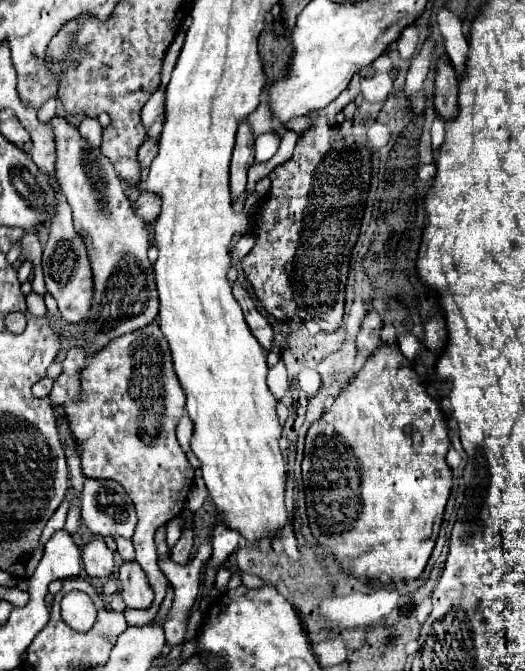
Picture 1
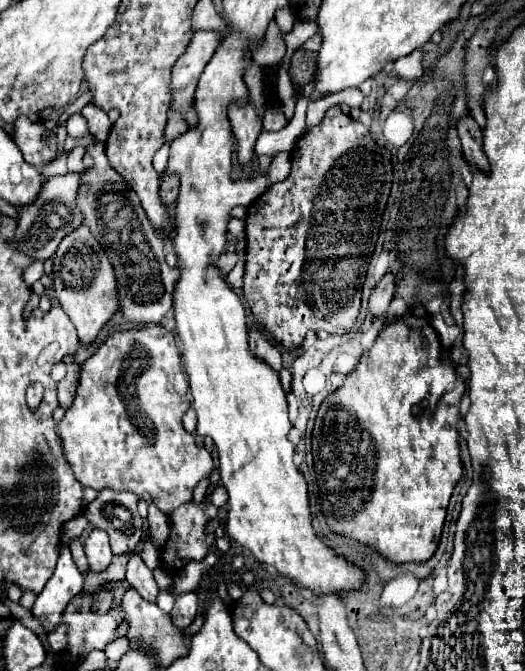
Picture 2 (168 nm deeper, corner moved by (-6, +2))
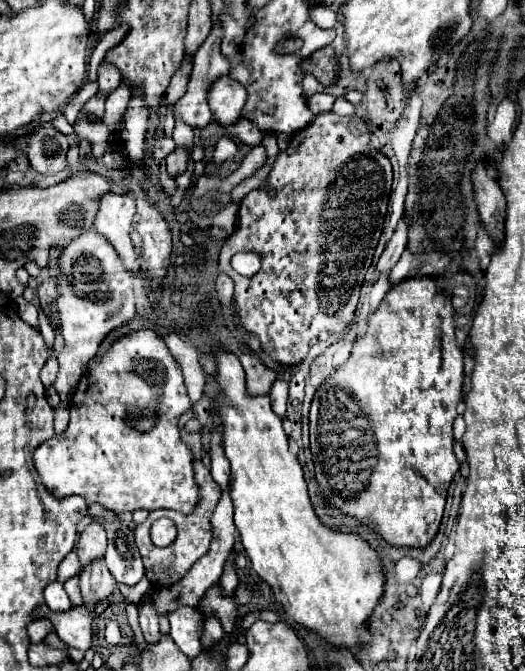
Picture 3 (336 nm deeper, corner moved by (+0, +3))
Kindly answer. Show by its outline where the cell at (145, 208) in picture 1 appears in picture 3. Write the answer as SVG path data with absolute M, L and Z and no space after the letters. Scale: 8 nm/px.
M176 147L168 157L166 157L166 173L168 177L176 179L186 171L186 149Z

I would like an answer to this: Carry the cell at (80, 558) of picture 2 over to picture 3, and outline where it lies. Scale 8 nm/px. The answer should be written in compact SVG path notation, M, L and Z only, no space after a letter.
M80 575L70 577L70 579L64 583L64 589L66 589L66 593L68 593L68 597L70 597L70 601L72 601L74 605L82 605L82 595L80 595Z

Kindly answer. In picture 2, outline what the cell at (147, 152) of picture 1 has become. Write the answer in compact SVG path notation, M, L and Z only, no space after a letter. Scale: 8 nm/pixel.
M170 114L166 130L164 130L164 138L166 142L172 142L174 138L178 138L180 134L184 134L184 130L188 130L188 124L184 118L180 118L180 114Z

